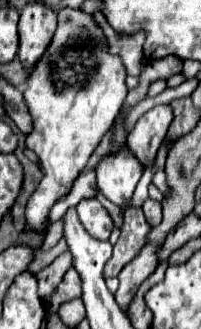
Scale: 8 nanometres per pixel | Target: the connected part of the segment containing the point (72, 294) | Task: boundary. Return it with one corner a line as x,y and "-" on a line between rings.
70,269
70,271
64,275
62,283
58,285
56,293
54,293
50,299
46,299
46,305
48,305
48,311
50,311
50,313
54,313
54,311
58,309
58,305
60,305
60,303
81,297
82,279
78,279
78,271

